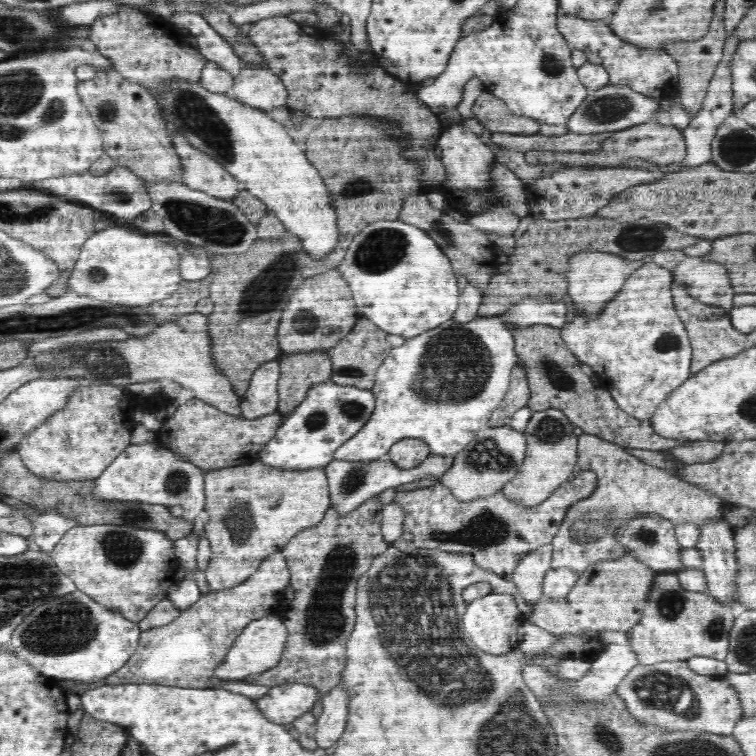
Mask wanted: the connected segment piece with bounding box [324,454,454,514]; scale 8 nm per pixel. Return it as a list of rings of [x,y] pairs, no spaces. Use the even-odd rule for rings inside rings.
[[[431,454],[418,466],[402,469],[396,466],[391,460],[382,461],[382,459],[376,459],[373,461],[350,462],[335,458],[324,467],[331,504],[333,504],[340,514],[350,514],[352,510],[356,510],[366,500],[370,500],[370,498],[377,496],[381,492],[384,492],[384,490],[388,490],[388,488],[405,485],[406,483],[426,477],[442,476],[452,466],[453,460],[454,456]]]

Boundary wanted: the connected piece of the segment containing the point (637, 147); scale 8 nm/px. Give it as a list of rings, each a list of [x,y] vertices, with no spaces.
[[[648,122],[612,132],[601,144],[601,147],[591,153],[531,150],[524,153],[523,156],[530,166],[562,162],[563,164],[569,164],[569,166],[618,167],[622,162],[632,160],[632,158],[640,158],[640,160],[652,162],[656,166],[673,165],[674,163],[682,162],[686,154],[685,140],[678,128],[670,124],[660,125],[660,123]]]

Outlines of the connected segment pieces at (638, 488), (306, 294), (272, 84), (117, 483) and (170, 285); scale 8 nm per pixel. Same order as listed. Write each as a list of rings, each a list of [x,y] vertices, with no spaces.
[[[582,433],[577,438],[578,460],[581,469],[590,469],[598,477],[598,486],[588,498],[574,502],[562,520],[553,539],[552,568],[571,568],[578,575],[596,562],[622,558],[625,546],[616,539],[617,528],[634,517],[658,513],[677,524],[694,524],[715,521],[723,516],[725,504],[720,497],[706,493],[680,477],[646,464],[634,457],[626,448],[602,438]]]
[[[338,269],[312,276],[300,284],[282,310],[277,333],[280,352],[287,355],[330,350],[350,334],[359,317],[349,285]]]
[[[242,66],[233,78],[231,89],[238,101],[266,113],[276,107],[286,107],[288,90],[268,67]]]
[[[149,442],[128,445],[105,469],[93,479],[93,496],[108,502],[142,502],[167,507],[182,506],[182,518],[193,524],[196,516],[203,515],[206,493],[205,473],[196,465],[180,460],[167,447]]]
[[[110,226],[94,233],[83,245],[74,269],[67,275],[65,282],[73,292],[97,299],[101,304],[120,306],[150,306],[174,295],[183,279],[179,270],[180,253],[174,245],[158,241],[152,235],[134,233],[124,227]]]

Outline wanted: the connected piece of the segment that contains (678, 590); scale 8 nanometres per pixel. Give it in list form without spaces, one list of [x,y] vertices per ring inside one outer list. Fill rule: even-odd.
[[[659,572],[653,580],[640,622],[625,633],[639,664],[644,666],[662,661],[687,661],[692,656],[725,660],[736,611],[734,607],[718,603],[707,590],[701,593],[686,590],[674,572]]]

